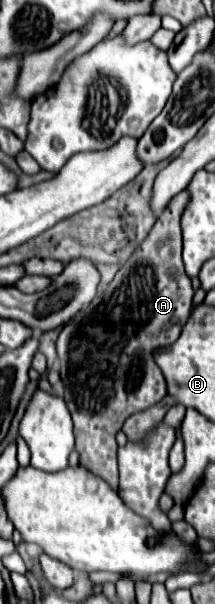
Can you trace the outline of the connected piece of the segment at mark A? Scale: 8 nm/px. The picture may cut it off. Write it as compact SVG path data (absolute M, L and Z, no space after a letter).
M180 192L174 196L174 200L170 200L170 204L166 206L166 210L158 216L156 224L152 226L150 234L144 238L144 244L142 248L138 248L130 260L118 270L118 274L114 276L114 280L110 282L108 290L102 294L102 296L96 296L94 302L90 302L84 310L80 310L60 332L58 336L58 358L60 358L60 374L62 374L62 384L64 384L64 402L72 414L72 420L74 420L74 436L76 436L76 452L80 454L80 464L90 468L92 474L104 478L106 482L114 482L114 488L116 488L116 476L118 476L118 464L116 464L116 450L118 450L118 444L116 444L116 434L122 430L122 424L128 416L136 414L136 412L142 412L150 406L154 406L156 402L160 402L164 396L166 396L166 380L160 372L160 368L156 366L152 354L154 350L160 346L160 344L172 344L178 336L180 336L180 330L184 326L184 320L188 320L190 316L190 308L192 308L192 296L194 296L194 288L192 288L192 282L190 282L190 276L184 272L184 264L182 264L182 234L180 234L180 216L182 216L182 210L184 206L188 204L188 194L186 192Z

